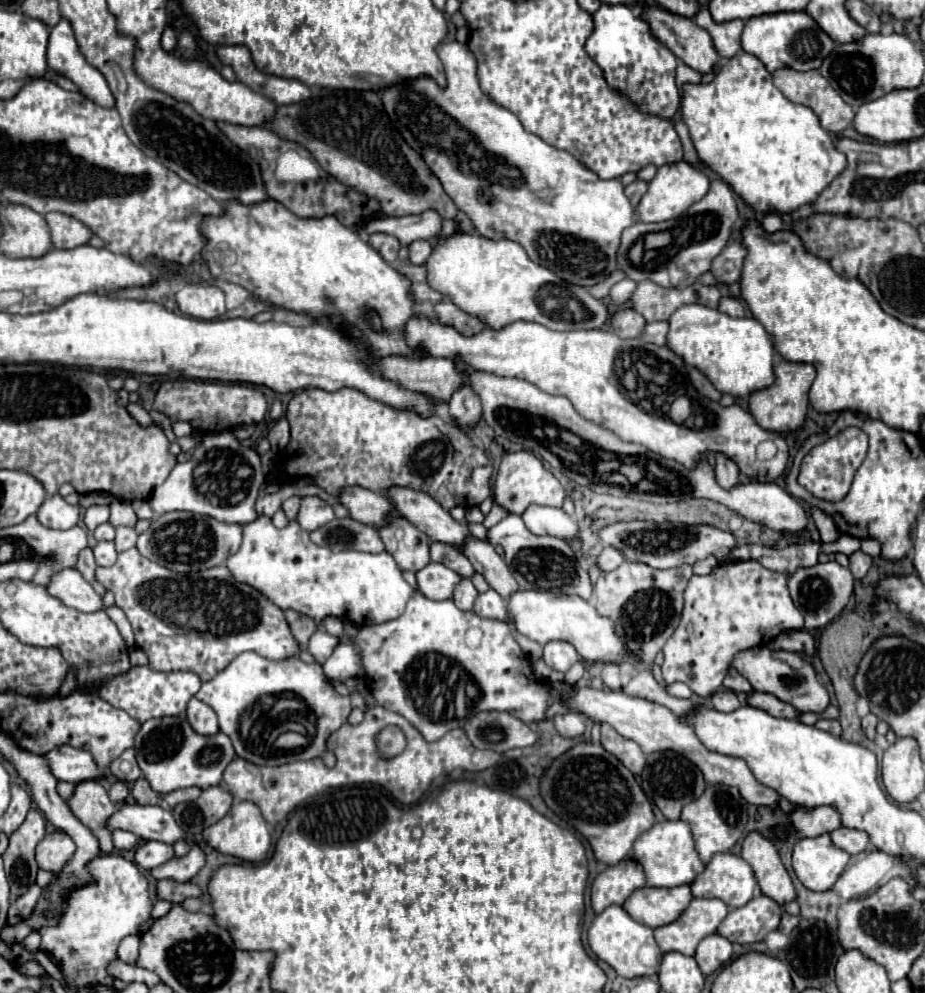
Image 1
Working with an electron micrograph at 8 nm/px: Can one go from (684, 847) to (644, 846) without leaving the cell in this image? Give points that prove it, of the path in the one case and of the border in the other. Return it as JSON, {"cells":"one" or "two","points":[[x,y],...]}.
{"cells":"one","points":[[663,850]]}

